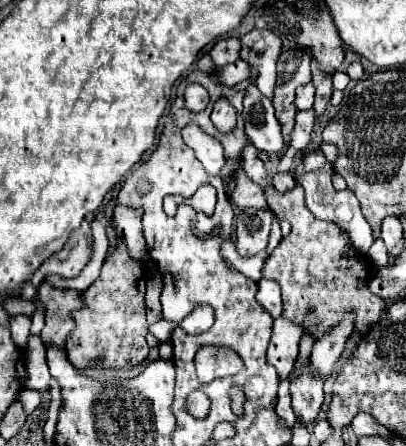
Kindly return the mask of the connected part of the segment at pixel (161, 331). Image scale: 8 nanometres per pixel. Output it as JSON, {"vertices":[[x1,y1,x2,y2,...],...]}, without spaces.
{"vertices":[[162,319,157,323,152,324,149,327,149,331,152,332,152,334,154,334,154,336,158,338,159,341,169,341,174,328,176,328,177,326,178,324,174,324,173,322,168,322]]}

